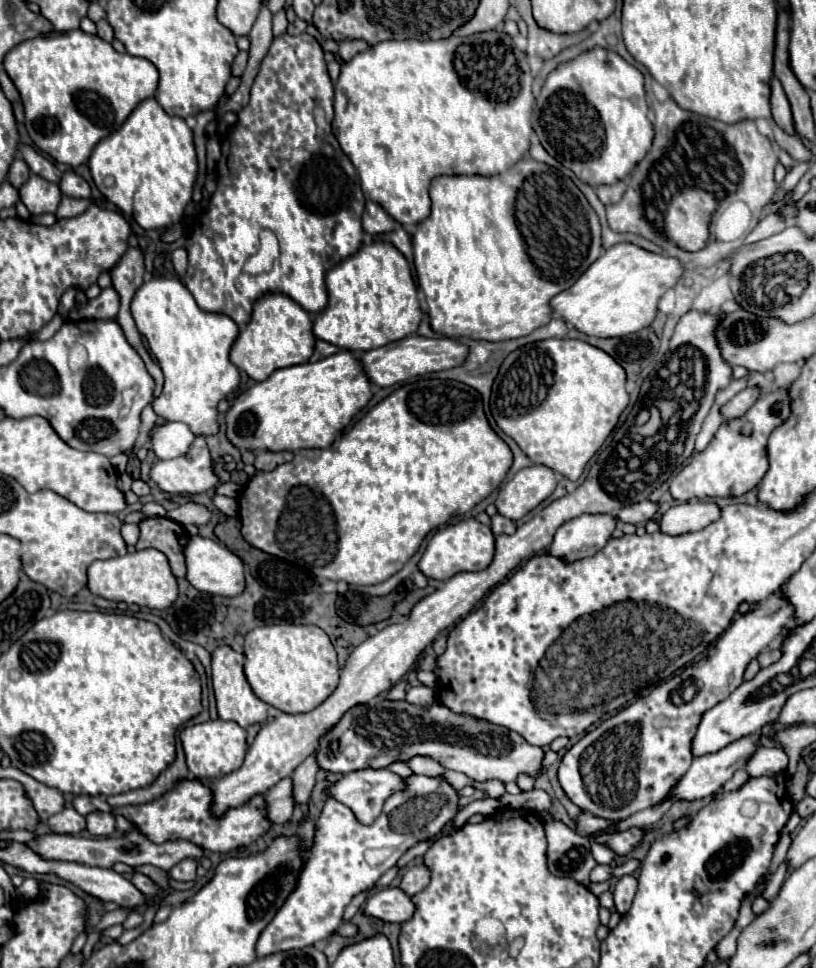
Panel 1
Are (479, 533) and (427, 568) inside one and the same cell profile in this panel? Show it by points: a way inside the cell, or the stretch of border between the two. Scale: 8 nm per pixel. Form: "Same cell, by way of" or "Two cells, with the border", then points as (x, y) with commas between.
Same cell, by way of (473, 540), (463, 551), (452, 552), (433, 549)

